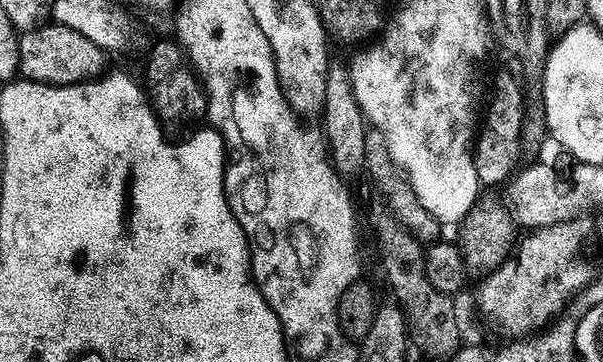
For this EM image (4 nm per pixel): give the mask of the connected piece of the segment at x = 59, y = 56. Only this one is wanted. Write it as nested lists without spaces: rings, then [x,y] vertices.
[[[54,21],[45,23],[36,25],[30,30],[24,30],[18,36],[19,67],[17,71],[22,78],[32,79],[38,83],[55,83],[60,87],[70,83],[85,83],[89,79],[96,78],[104,70],[103,48],[93,45],[89,37],[81,37],[77,29],[69,29]]]

